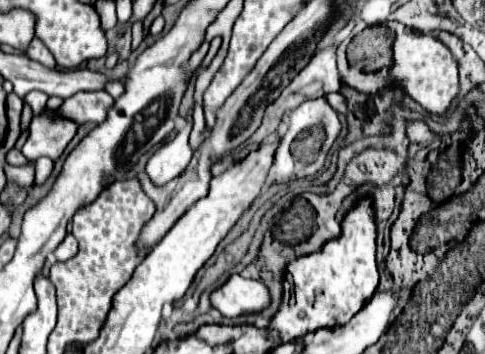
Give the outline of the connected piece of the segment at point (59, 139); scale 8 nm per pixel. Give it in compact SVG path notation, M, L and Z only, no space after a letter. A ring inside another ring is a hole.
M44 107L42 113L32 117L30 123L30 137L22 147L26 159L38 159L40 155L48 155L54 161L62 155L64 147L76 135L78 123L64 117L50 117L54 109Z

